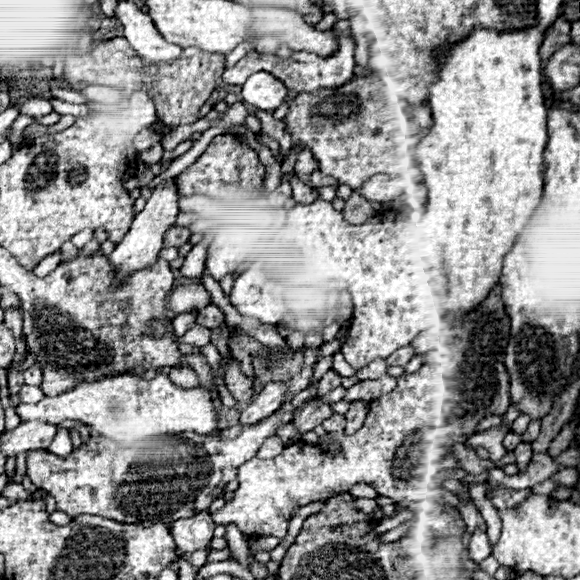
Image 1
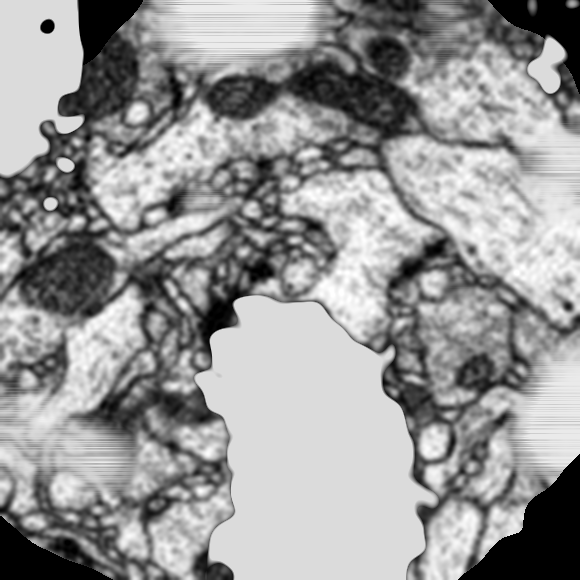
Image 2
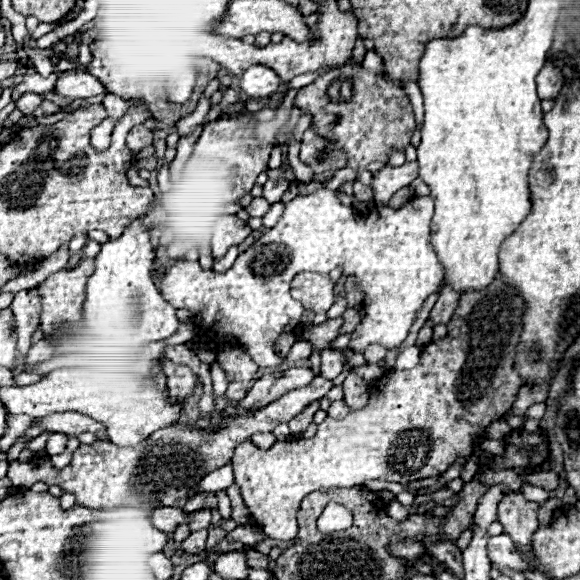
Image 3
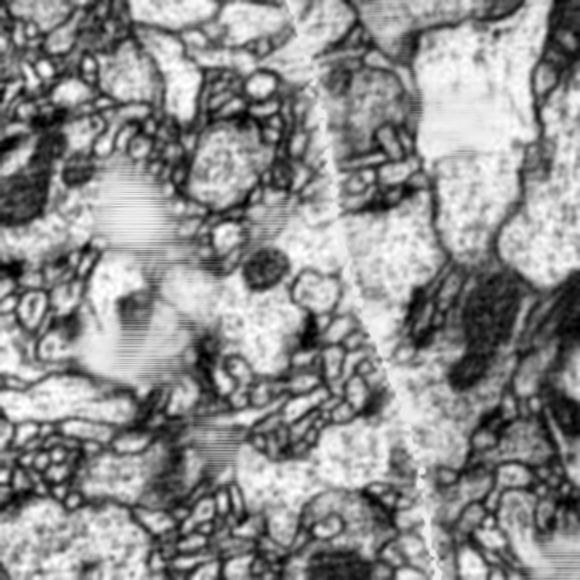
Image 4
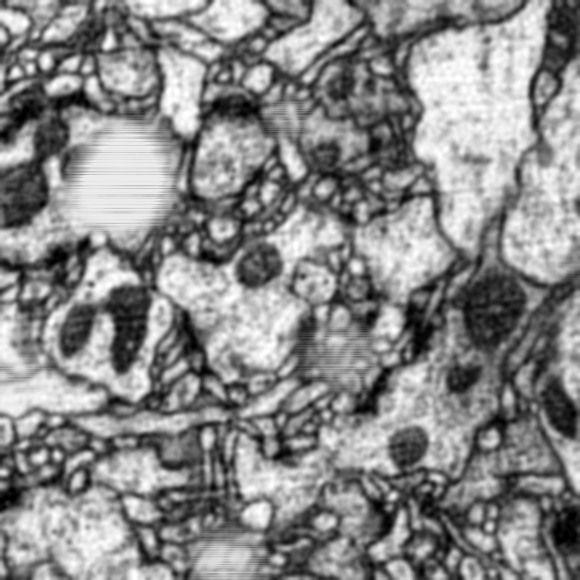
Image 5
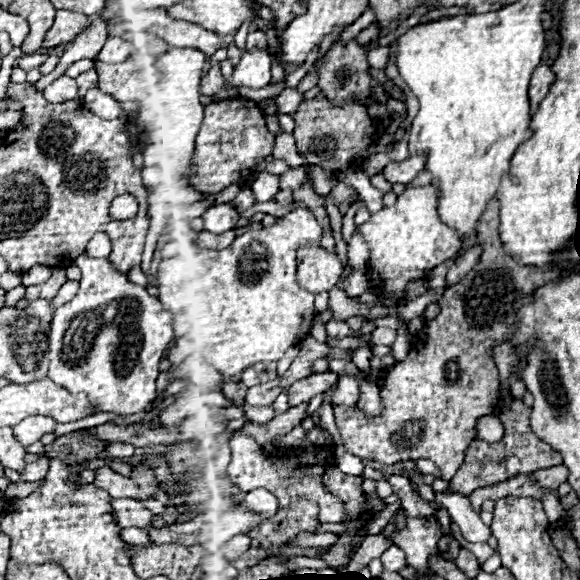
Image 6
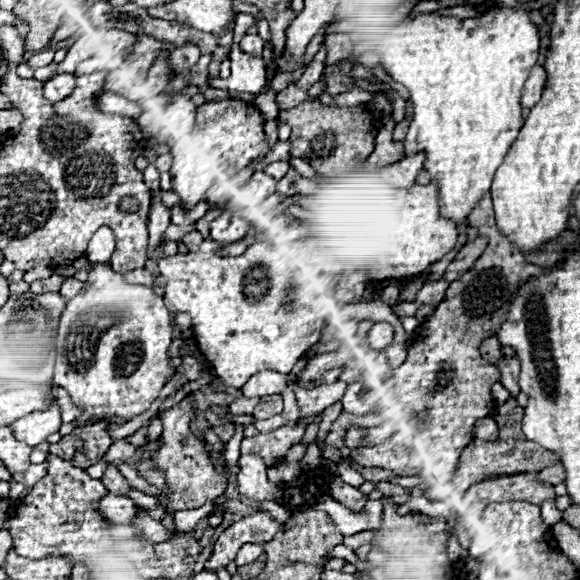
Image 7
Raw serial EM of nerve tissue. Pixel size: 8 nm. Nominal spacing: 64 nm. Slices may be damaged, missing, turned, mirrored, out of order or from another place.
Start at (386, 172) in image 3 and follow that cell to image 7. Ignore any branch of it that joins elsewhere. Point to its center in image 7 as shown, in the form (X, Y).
(401, 175)

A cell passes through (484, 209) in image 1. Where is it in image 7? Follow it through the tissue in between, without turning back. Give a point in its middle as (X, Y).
(465, 75)

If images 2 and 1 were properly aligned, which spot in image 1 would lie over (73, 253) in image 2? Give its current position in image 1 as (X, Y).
(187, 490)

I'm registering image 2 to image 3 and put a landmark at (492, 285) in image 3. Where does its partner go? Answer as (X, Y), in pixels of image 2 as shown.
(417, 134)

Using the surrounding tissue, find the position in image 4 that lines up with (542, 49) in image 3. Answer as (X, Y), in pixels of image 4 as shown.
(541, 43)

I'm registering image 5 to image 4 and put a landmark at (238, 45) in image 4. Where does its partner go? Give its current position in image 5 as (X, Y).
(236, 39)

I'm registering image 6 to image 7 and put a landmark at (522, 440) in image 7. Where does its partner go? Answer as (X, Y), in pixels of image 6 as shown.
(526, 439)

